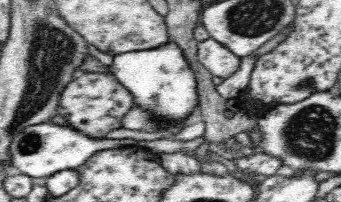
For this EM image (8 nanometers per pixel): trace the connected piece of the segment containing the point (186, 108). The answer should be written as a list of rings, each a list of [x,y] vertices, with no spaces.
[[[172,40],[162,44],[162,46],[156,46],[154,50],[138,50],[138,52],[115,54],[111,70],[117,81],[134,95],[134,102],[146,107],[146,109],[152,109],[154,115],[162,117],[165,122],[166,119],[178,119],[179,122],[182,122],[184,117],[190,116],[198,108],[195,72],[192,70],[188,59],[186,59],[182,47]]]

